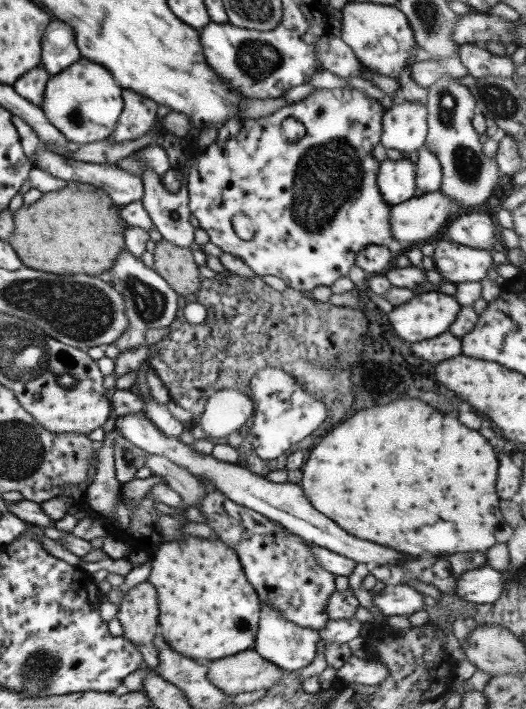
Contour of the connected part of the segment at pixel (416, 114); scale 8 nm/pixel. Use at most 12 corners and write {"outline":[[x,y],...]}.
{"outline":[[399,102],[383,112],[385,150],[424,146],[426,104]]}

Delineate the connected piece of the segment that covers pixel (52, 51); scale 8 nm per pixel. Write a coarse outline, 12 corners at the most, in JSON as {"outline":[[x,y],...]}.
{"outline":[[59,20],[41,36],[41,68],[55,75],[79,58],[73,30]]}

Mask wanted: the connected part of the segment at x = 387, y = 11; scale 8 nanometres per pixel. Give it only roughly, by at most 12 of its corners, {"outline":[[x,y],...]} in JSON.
{"outline":[[347,2],[340,40],[398,78],[419,47],[396,5]]}

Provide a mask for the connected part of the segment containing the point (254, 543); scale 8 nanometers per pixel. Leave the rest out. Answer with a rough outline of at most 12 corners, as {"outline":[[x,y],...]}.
{"outline":[[213,490],[194,507],[260,603],[319,631],[336,576],[279,523]]}

